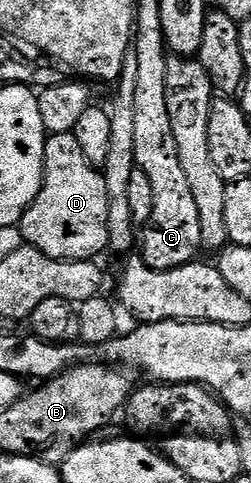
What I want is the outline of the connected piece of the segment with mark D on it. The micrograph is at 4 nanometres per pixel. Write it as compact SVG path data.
M74 133L50 134L45 143L43 156L43 186L18 223L23 232L23 240L37 251L58 261L95 261L98 253L106 254L109 243L109 199L105 191L105 179L96 166L90 165L81 155L81 143L77 143Z

